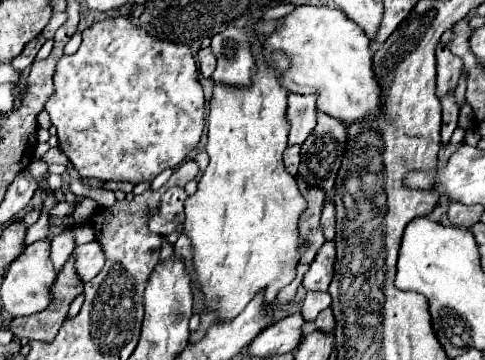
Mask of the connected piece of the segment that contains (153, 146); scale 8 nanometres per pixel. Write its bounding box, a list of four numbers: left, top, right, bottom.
[44,17,204,183]

